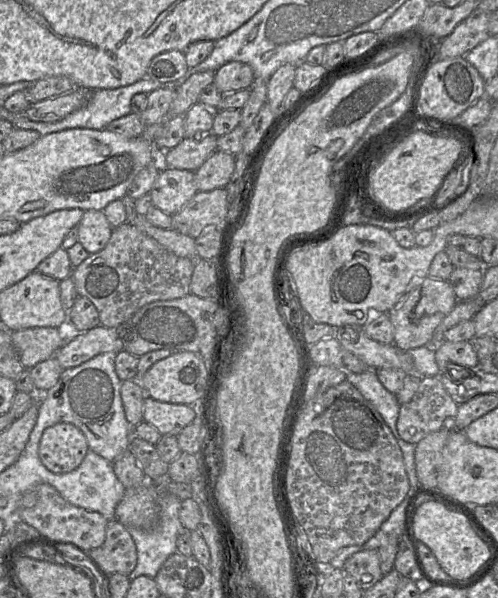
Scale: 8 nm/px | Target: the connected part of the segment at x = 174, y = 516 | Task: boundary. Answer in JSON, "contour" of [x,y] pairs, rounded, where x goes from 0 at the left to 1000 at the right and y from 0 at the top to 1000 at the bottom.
{"contour":[[[329,826],[311,883],[255,883],[275,918],[275,945],[257,963],[261,972],[283,962],[309,968],[337,931],[355,923],[355,898],[371,890],[359,868],[363,839],[349,826]]]}

